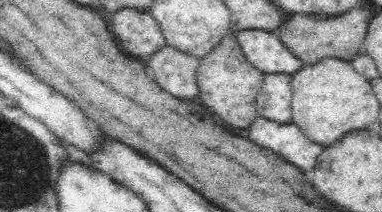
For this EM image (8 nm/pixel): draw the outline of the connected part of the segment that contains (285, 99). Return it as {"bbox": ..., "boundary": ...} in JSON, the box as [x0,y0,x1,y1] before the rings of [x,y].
{"bbox":[256,73,292,124],"boundary":[[[266,73],[256,96],[258,116],[279,124],[292,120],[292,74]]]}

